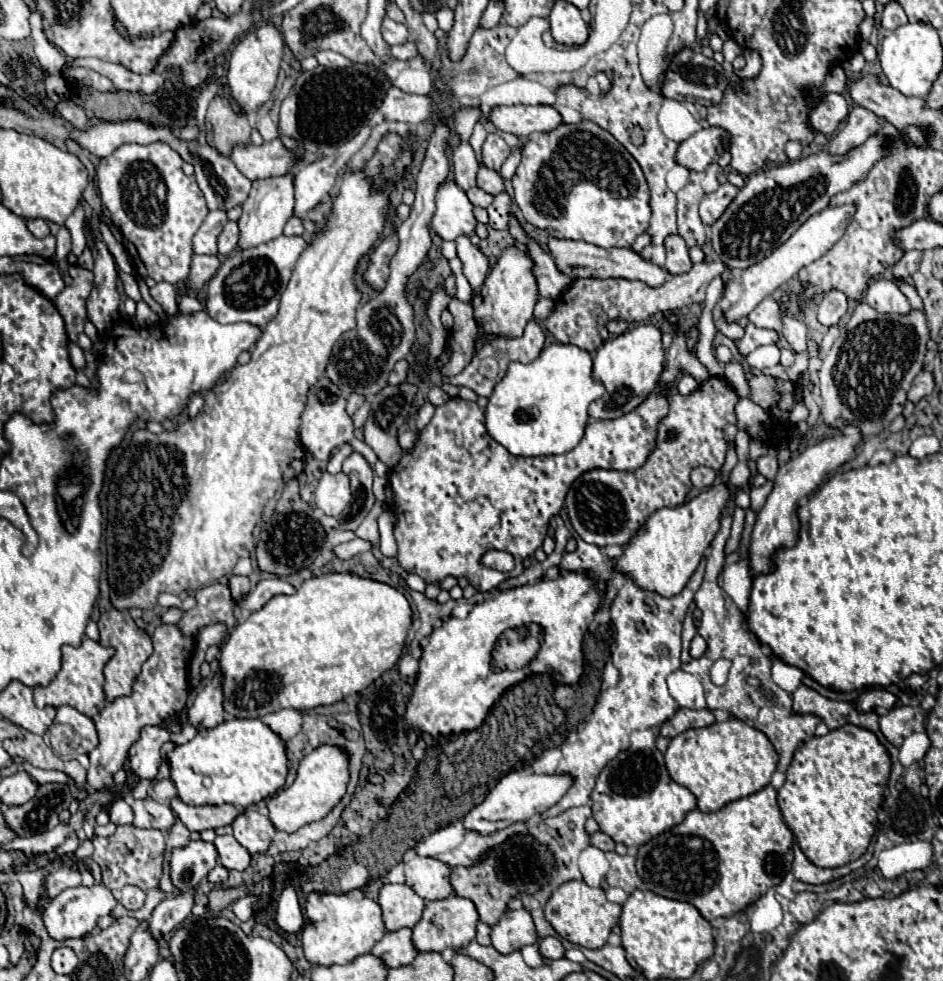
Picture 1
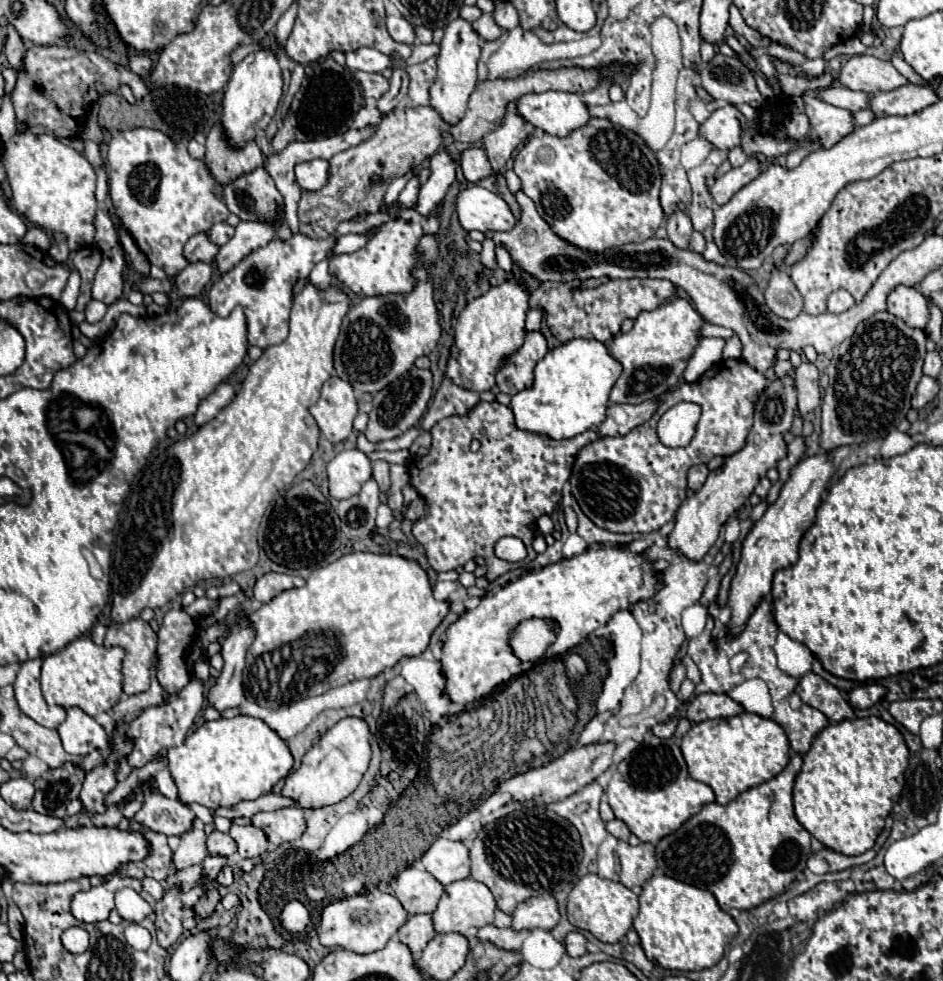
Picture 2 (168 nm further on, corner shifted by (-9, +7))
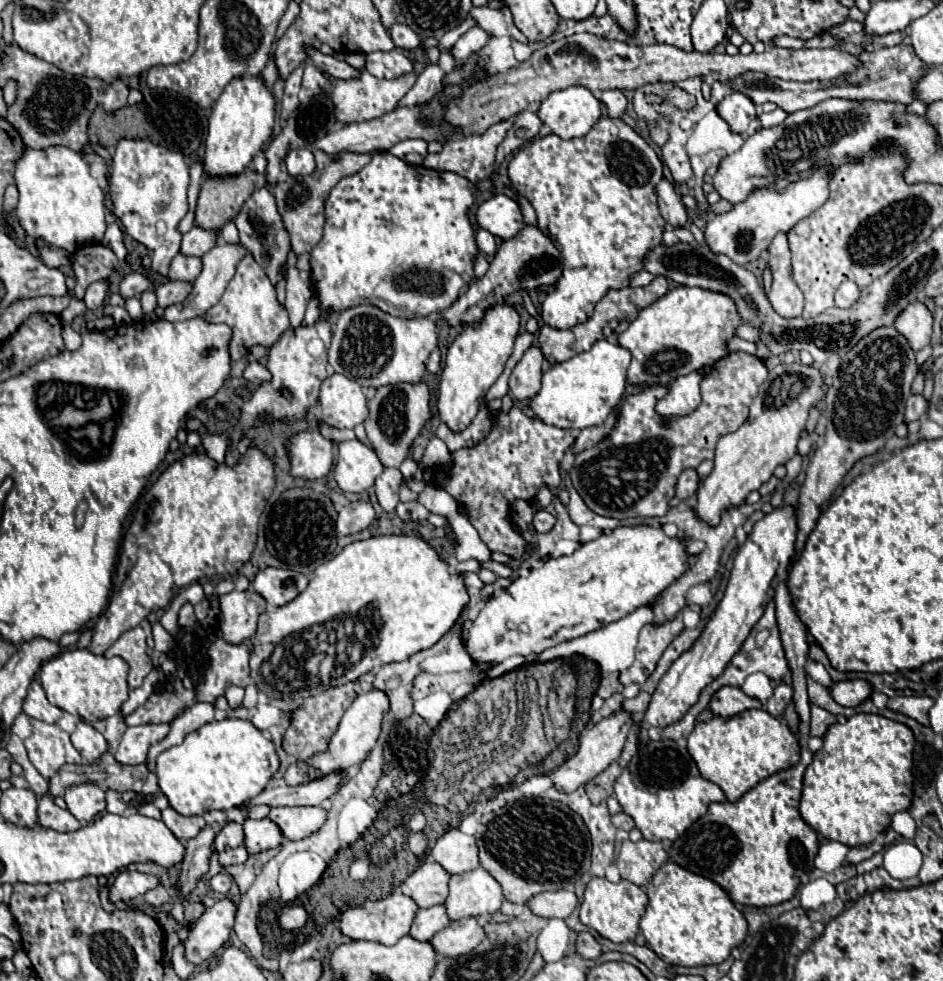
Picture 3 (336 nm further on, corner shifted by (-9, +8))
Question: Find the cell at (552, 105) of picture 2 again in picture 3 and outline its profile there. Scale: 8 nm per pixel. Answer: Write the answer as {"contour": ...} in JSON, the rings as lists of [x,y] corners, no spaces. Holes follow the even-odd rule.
{"contour":[[[583,86],[551,92],[539,106],[537,116],[559,138],[585,136],[601,118],[599,100]]]}

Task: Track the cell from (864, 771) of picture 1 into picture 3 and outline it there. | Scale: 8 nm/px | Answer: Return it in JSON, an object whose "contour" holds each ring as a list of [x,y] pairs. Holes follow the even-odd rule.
{"contour":[[[855,714],[845,722],[835,722],[823,736],[823,746],[813,754],[813,762],[803,776],[803,794],[799,812],[801,818],[823,838],[845,846],[871,844],[891,824],[891,816],[907,810],[911,804],[911,766],[913,766],[913,732],[899,722],[879,714]]]}

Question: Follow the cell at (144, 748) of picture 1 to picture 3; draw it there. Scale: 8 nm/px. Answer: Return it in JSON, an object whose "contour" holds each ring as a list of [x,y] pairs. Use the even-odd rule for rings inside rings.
{"contour":[[[141,724],[129,726],[117,746],[115,758],[121,764],[143,764],[151,744],[163,740],[169,734],[171,724]]]}

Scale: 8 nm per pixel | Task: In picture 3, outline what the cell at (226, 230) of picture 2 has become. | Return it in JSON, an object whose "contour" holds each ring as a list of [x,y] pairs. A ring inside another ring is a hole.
{"contour":[[[195,224],[187,234],[183,234],[181,252],[187,256],[203,256],[217,244],[217,240],[219,240],[217,230],[205,230]]]}

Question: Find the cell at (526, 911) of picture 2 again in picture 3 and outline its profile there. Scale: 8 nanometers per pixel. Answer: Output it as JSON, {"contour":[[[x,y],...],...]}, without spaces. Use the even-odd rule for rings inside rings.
{"contour":[[[567,890],[541,892],[533,896],[527,906],[535,916],[541,918],[567,918],[577,906],[577,896]]]}

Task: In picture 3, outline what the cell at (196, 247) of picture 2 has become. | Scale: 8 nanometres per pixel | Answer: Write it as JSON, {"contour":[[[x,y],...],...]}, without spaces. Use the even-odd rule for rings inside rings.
{"contour":[[[181,252],[173,258],[173,264],[169,268],[167,278],[169,280],[185,280],[185,282],[195,282],[195,278],[199,276],[203,268],[201,258],[197,256],[183,256]]]}

